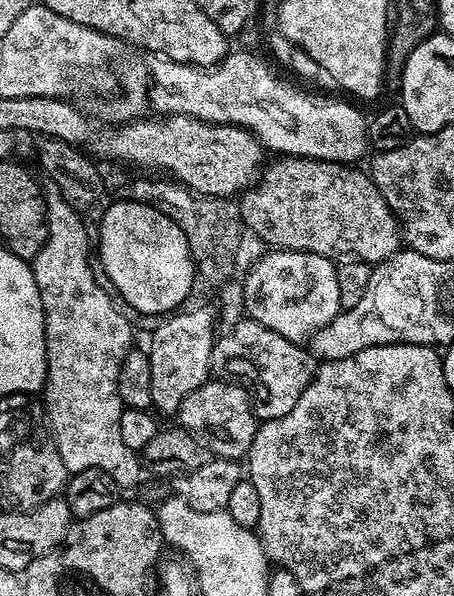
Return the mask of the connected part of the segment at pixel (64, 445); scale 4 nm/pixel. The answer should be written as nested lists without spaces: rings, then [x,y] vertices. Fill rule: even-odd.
[[[45,182],[44,204],[48,210],[48,236],[46,245],[31,260],[34,281],[38,285],[38,293],[42,297],[44,310],[44,358],[46,374],[42,402],[46,408],[46,418],[50,424],[56,448],[70,473],[82,469],[102,469],[114,477],[121,489],[135,488],[141,482],[140,463],[137,452],[126,449],[122,445],[122,436],[118,430],[118,417],[124,412],[124,402],[120,399],[118,377],[120,366],[133,346],[134,328],[129,323],[123,310],[102,289],[98,289],[98,281],[94,281],[94,273],[90,273],[88,260],[88,227],[77,208],[71,207],[58,193],[58,185]]]

